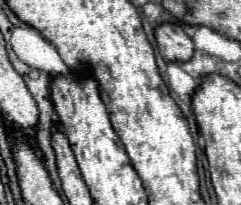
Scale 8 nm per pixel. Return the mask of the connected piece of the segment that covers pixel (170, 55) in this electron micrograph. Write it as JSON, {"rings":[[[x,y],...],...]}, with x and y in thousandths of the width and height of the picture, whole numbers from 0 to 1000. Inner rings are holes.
{"rings":[[[734,117],[660,127],[643,146],[643,185],[660,215],[660,263],[685,302],[776,302],[809,254],[793,185]]]}

